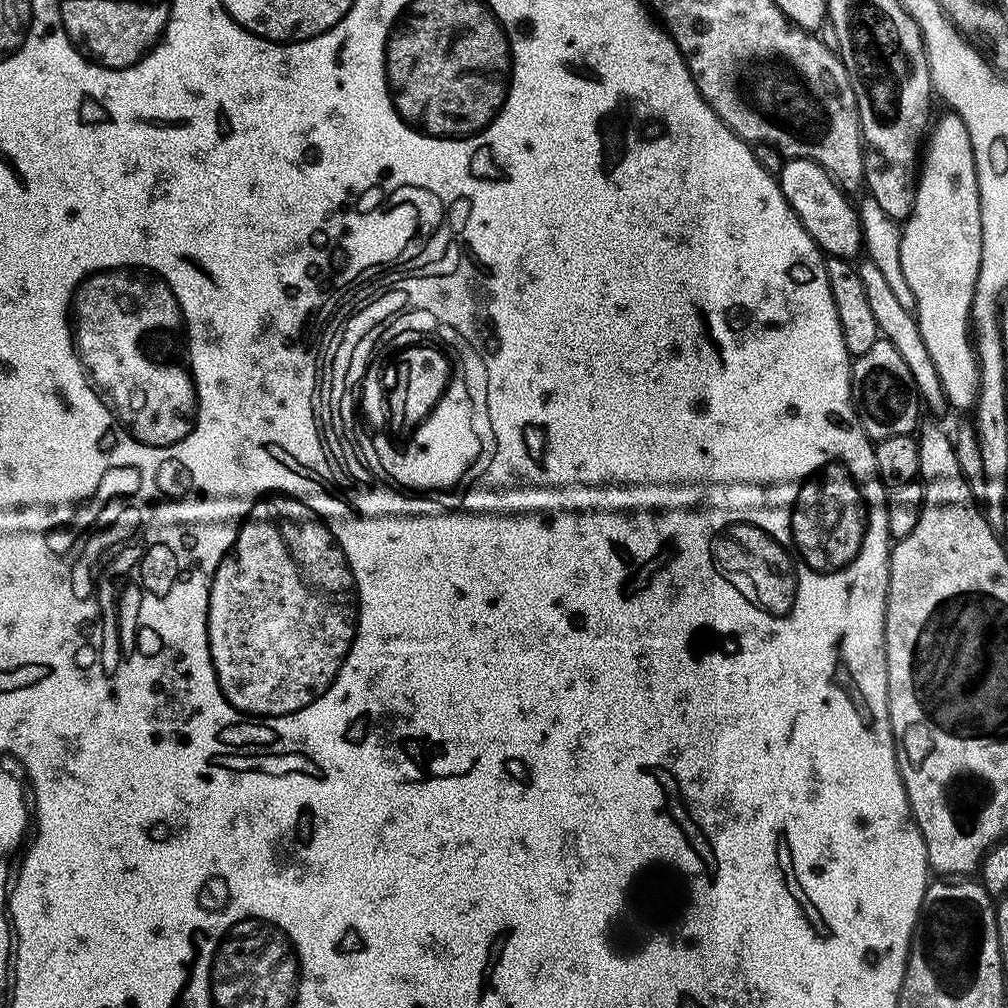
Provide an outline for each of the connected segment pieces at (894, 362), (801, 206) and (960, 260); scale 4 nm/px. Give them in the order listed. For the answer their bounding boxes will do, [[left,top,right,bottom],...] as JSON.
[[852,338,922,441],[778,158,861,258],[900,114,982,410]]

